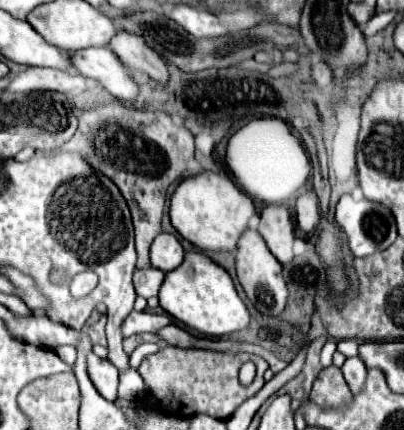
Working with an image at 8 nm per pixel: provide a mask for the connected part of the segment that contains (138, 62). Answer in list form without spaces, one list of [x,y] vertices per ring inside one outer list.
[[[119,31],[115,35],[115,41],[111,41],[109,47],[125,65],[149,75],[153,81],[161,85],[169,83],[167,63],[153,49],[147,49],[147,45],[139,41],[139,37],[131,37],[131,33]]]

